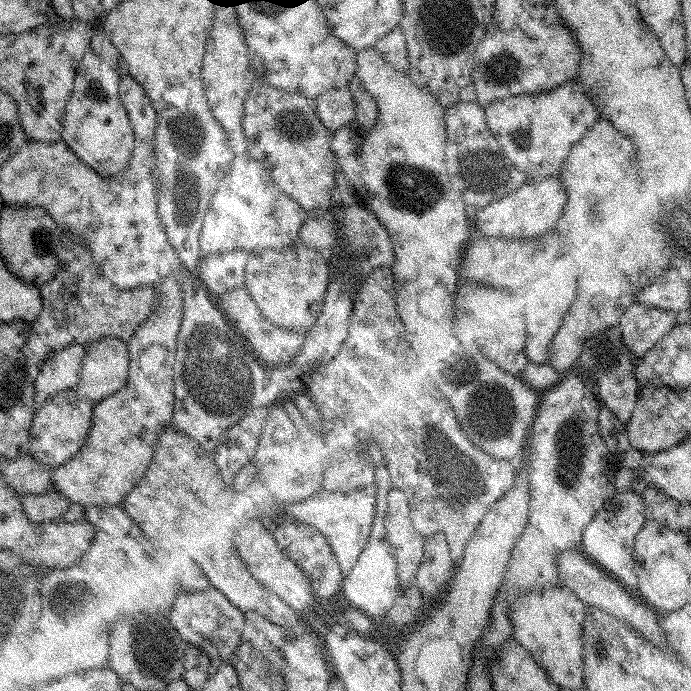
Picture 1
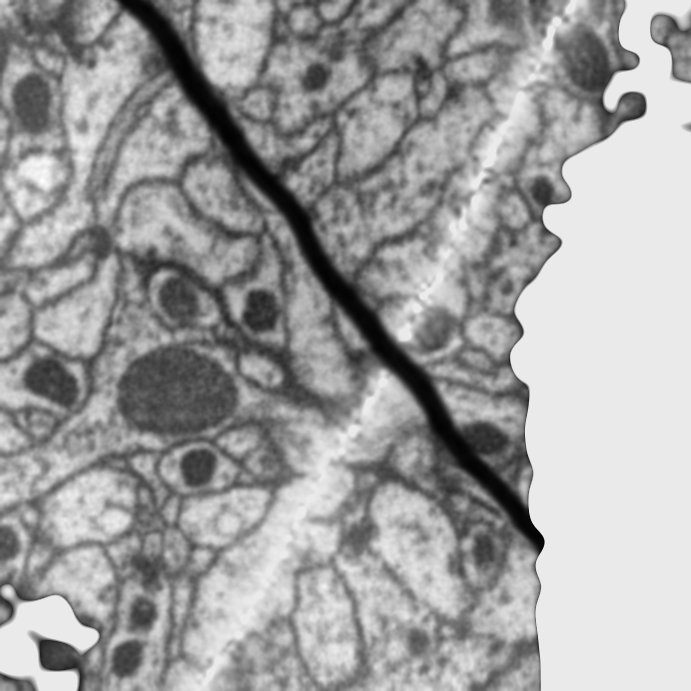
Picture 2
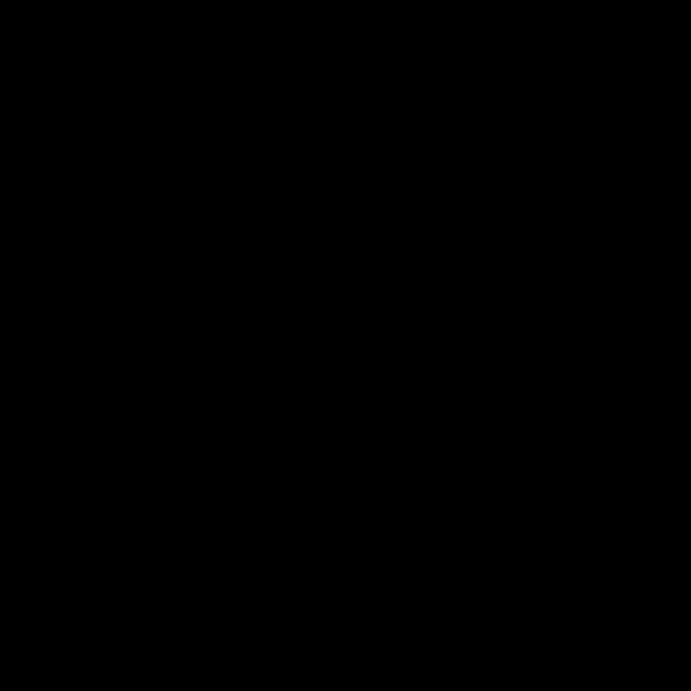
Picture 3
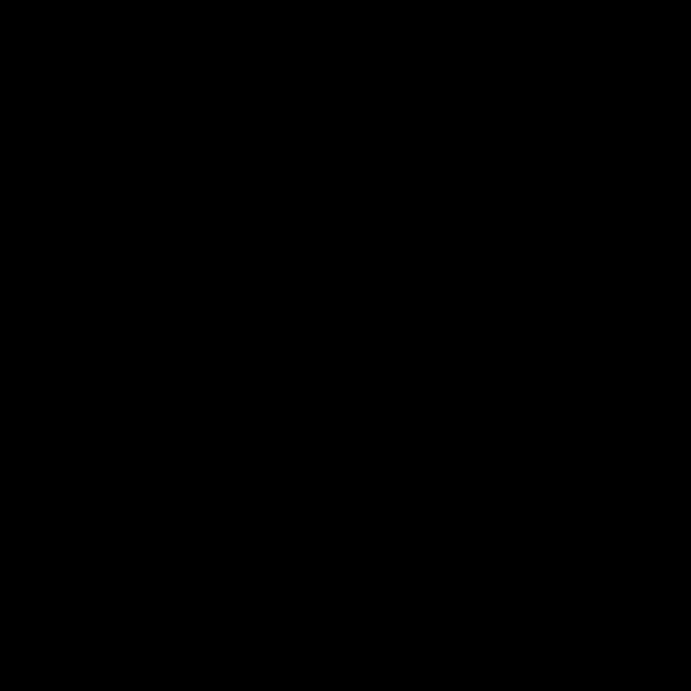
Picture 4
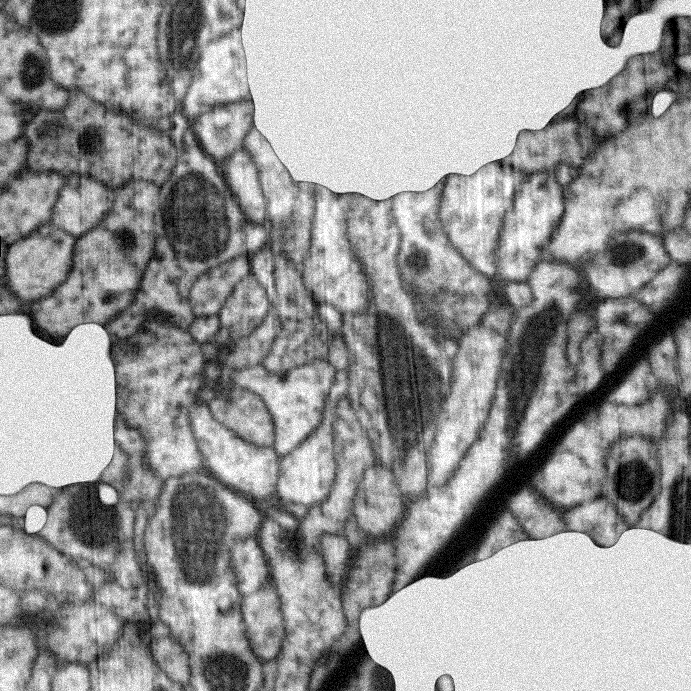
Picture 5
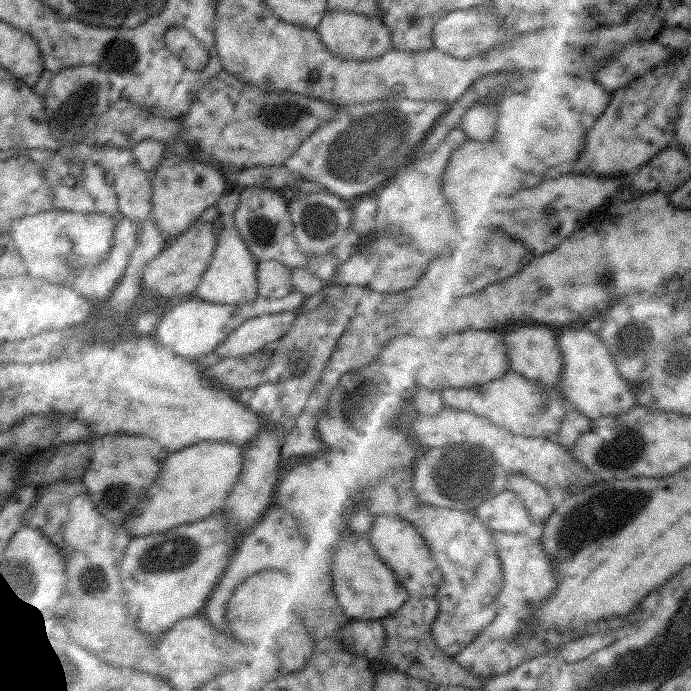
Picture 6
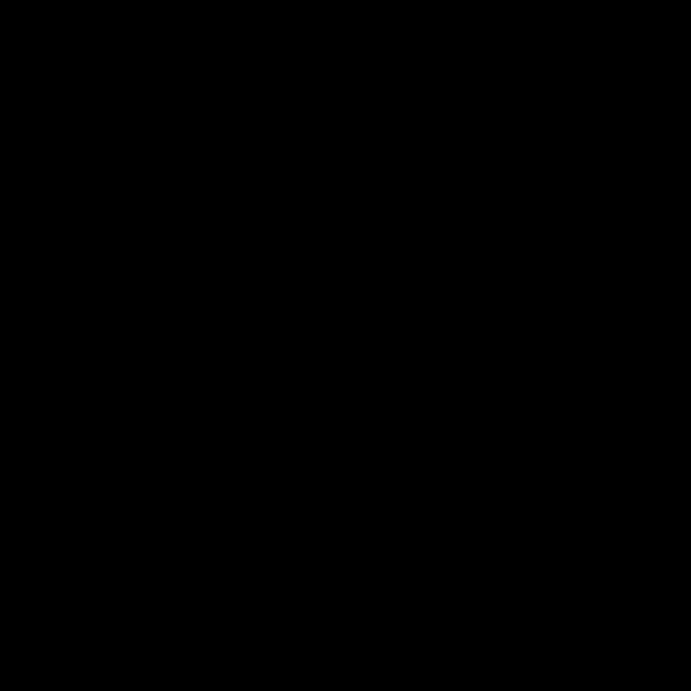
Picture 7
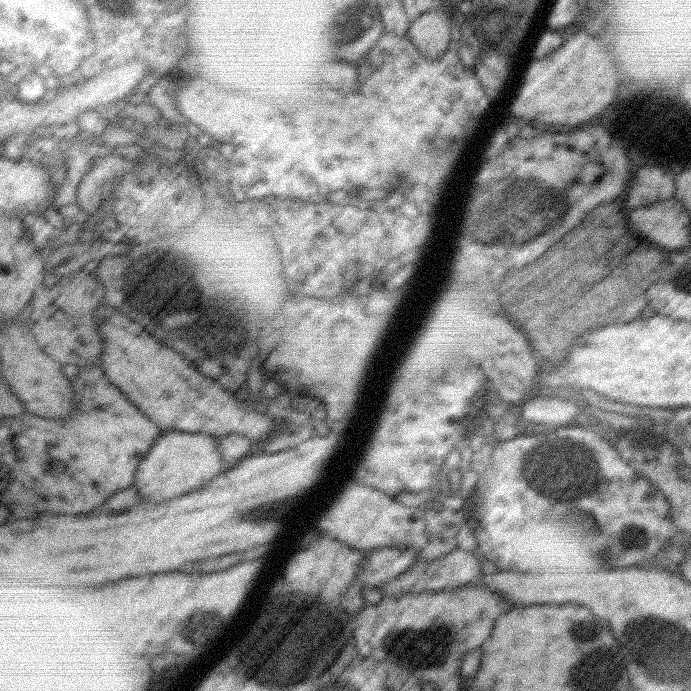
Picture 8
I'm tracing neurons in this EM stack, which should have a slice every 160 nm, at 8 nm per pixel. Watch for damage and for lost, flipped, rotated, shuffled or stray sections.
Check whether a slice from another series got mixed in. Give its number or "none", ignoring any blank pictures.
8

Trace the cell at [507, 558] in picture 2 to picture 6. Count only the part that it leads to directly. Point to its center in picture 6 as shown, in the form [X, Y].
[254, 616]

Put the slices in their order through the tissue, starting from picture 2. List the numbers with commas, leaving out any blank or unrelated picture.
2, 6, 1, 5

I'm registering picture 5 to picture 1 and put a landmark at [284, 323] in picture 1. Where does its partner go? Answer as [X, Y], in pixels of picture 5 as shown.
[272, 183]

